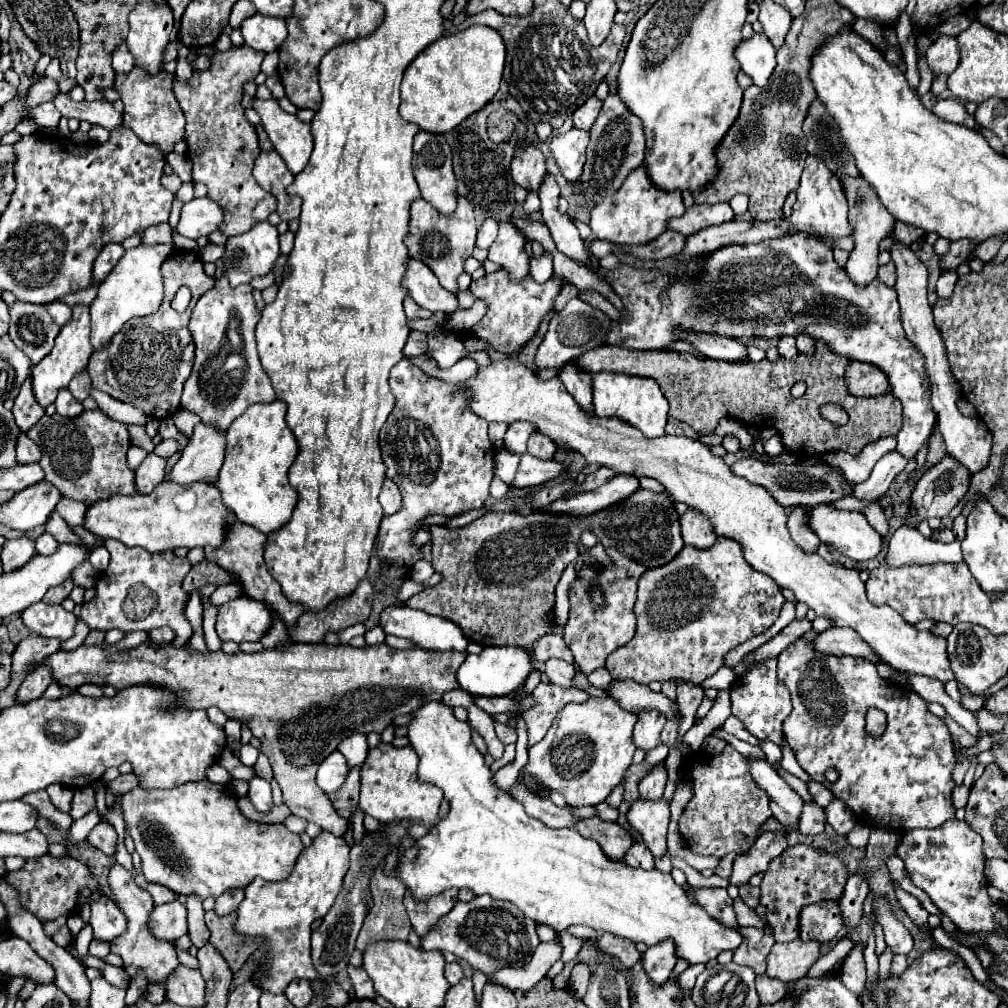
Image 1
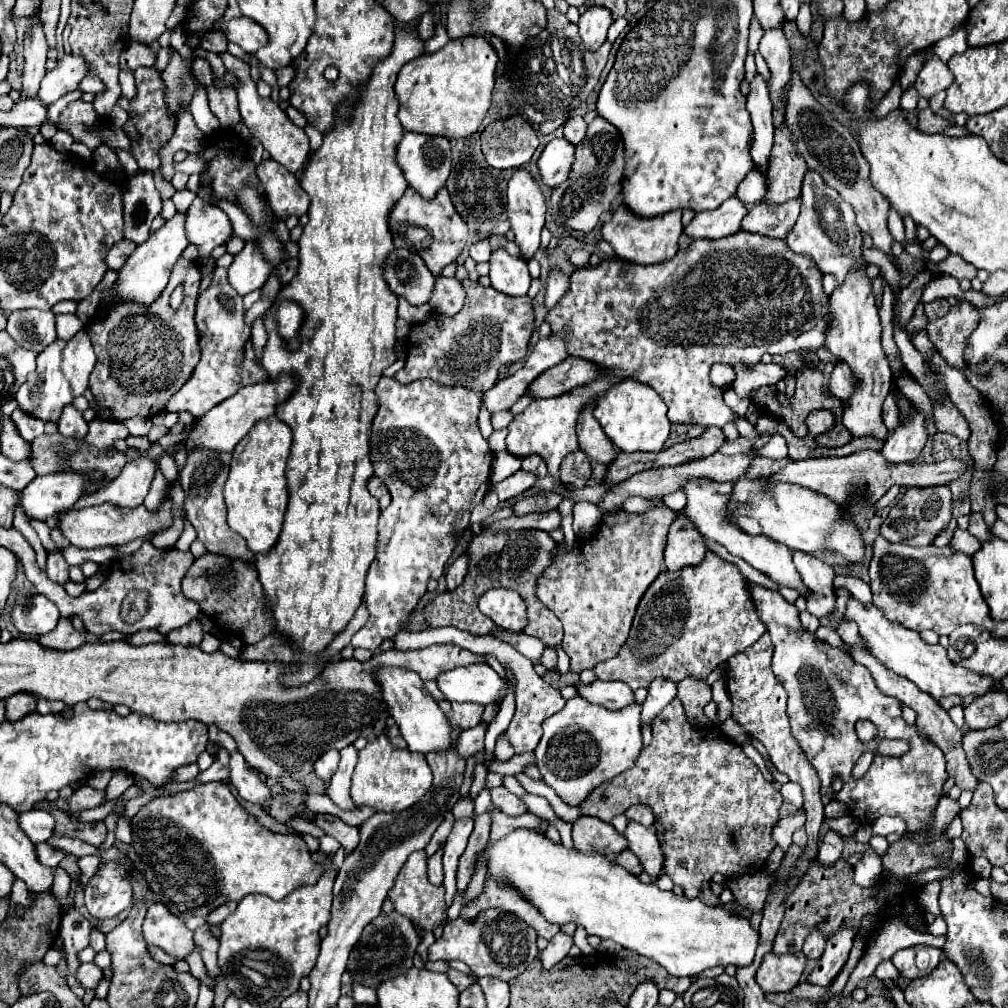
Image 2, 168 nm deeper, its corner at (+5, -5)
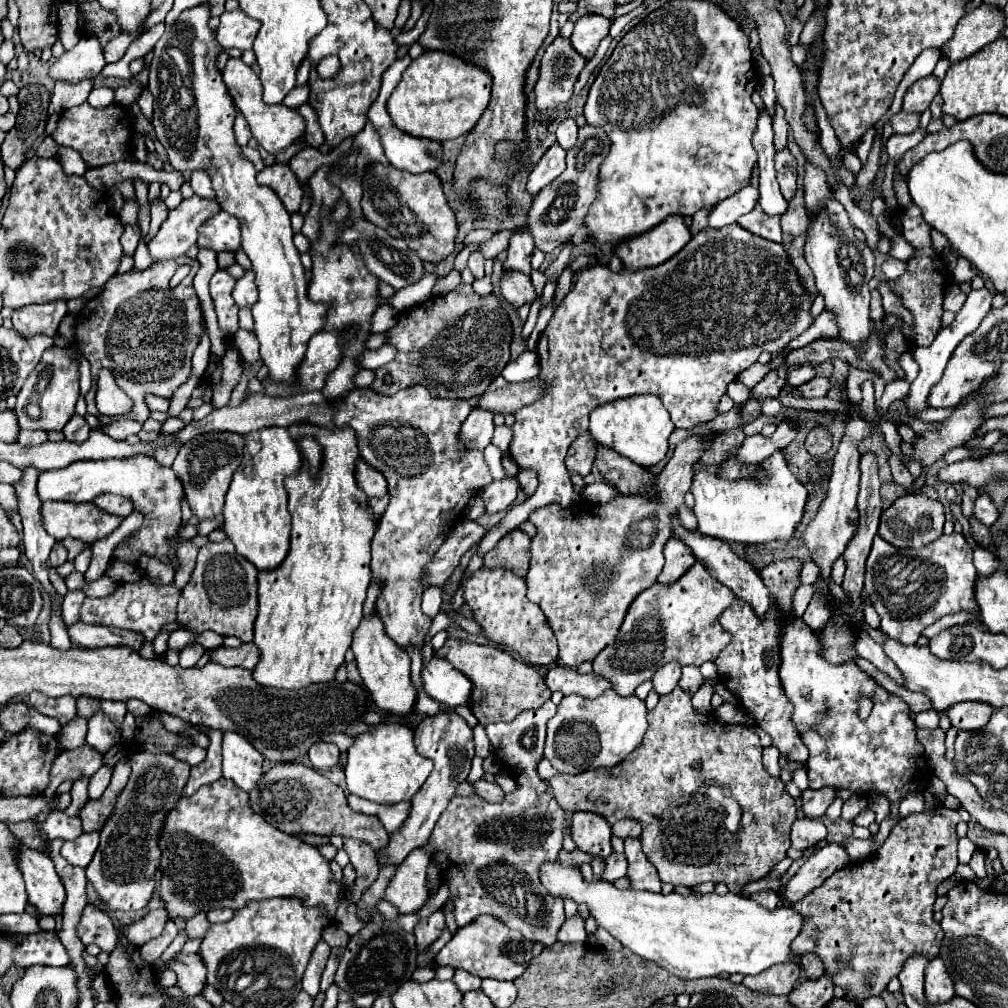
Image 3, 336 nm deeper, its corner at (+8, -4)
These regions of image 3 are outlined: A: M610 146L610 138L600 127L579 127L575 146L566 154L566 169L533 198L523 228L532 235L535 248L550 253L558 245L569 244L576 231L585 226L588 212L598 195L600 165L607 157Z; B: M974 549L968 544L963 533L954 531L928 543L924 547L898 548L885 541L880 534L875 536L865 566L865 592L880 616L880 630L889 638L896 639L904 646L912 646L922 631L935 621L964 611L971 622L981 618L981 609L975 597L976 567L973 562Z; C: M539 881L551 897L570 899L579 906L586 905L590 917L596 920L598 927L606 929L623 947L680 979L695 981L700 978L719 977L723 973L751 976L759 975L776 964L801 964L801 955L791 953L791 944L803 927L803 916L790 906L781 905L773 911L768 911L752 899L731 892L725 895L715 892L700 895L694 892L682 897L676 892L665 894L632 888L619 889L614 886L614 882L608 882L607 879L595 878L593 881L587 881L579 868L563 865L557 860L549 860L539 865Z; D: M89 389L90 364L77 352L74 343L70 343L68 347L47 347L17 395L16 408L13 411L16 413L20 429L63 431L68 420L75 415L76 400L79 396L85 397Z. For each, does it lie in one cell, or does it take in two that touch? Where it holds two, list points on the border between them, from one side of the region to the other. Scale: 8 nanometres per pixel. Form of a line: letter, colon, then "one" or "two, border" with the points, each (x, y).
A: one
B: one
C: one
D: two, border (80, 355), (78, 357), (78, 388), (80, 395)

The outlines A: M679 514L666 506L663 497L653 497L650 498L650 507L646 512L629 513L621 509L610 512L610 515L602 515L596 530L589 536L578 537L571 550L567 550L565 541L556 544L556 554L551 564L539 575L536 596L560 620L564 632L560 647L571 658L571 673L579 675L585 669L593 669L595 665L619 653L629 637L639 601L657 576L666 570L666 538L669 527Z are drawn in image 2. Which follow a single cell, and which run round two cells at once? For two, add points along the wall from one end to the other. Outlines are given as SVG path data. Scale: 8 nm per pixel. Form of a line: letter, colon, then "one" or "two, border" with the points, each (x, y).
A: one

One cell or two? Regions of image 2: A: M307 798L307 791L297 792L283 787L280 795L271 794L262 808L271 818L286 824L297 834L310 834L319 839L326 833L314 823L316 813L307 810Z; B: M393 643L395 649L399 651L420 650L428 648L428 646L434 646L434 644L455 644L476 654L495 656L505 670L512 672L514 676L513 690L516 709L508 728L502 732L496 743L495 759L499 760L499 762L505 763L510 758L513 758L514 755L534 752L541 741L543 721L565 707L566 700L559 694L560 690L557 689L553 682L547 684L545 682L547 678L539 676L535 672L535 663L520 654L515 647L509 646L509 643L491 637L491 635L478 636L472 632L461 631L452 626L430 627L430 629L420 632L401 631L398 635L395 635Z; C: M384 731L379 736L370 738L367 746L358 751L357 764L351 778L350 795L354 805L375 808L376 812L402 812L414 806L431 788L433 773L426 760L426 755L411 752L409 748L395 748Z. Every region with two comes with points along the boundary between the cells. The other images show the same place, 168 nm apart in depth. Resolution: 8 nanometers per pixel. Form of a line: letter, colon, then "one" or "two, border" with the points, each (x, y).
A: two, border (285, 823), (295, 818), (301, 818), (313, 823)
B: two, border (501, 736), (507, 740), (515, 754)
C: one

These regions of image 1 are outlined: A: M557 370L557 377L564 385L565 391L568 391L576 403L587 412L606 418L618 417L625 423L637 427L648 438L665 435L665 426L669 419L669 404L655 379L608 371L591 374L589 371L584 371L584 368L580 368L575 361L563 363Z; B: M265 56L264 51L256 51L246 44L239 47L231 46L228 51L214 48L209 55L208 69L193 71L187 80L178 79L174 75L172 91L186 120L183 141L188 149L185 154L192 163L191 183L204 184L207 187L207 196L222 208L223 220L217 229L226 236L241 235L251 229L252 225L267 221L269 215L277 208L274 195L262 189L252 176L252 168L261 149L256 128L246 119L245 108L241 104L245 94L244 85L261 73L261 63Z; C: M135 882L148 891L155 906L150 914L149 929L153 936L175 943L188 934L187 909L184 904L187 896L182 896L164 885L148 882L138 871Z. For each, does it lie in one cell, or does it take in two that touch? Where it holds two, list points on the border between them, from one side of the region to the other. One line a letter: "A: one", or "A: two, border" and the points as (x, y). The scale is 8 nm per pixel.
A: two, border (592, 374), (591, 403), (593, 411)
B: one
C: two, border (183, 903), (180, 900), (172, 900), (155, 905)

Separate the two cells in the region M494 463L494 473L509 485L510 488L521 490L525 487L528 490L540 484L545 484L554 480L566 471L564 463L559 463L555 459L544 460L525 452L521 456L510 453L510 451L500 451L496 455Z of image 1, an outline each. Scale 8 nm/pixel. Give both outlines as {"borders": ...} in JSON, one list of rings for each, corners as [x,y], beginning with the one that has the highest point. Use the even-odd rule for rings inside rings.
{"borders":[[[[500,451],[496,455],[494,463],[494,473],[512,488],[515,484],[515,475],[518,470],[520,456],[510,453],[510,451]]],[[[525,452],[520,456],[518,470],[515,475],[515,484],[512,489],[521,490],[525,487],[528,490],[540,484],[545,484],[554,480],[566,471],[564,463],[559,463],[555,459],[544,460]]]]}

